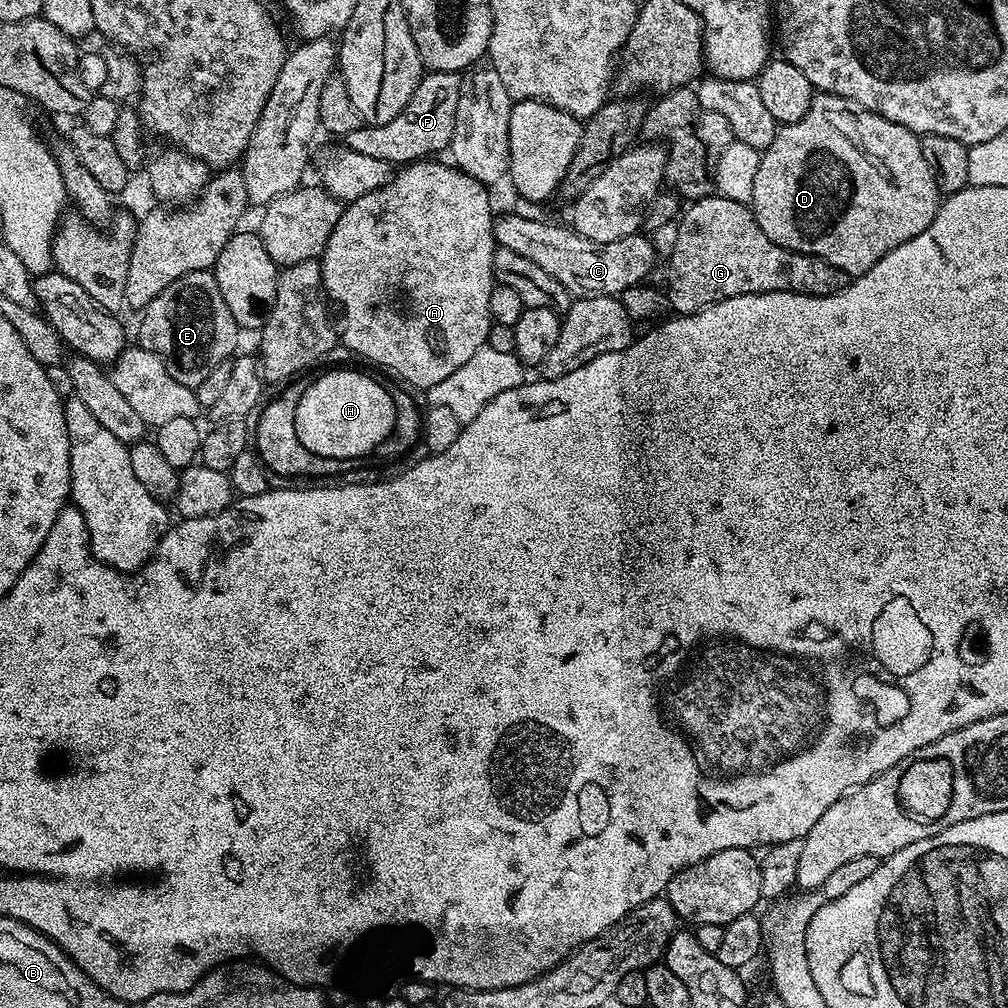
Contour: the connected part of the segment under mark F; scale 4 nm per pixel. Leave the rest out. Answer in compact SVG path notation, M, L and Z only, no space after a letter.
M425 71L420 77L418 86L410 98L410 102L398 114L398 118L390 118L385 124L362 126L346 137L346 144L351 151L358 154L370 154L370 158L378 158L393 166L411 164L414 160L435 157L452 143L455 110L462 91L461 73Z

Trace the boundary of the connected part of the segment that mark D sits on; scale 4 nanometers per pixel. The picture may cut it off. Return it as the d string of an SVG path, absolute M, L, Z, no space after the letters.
M816 94L812 97L812 109L798 122L783 125L777 131L774 142L770 142L770 146L763 149L758 174L754 174L754 194L750 207L762 234L766 234L770 242L788 248L791 252L822 258L830 262L830 266L838 266L838 270L842 270L848 277L855 278L866 274L870 266L878 263L890 250L902 246L902 242L910 242L914 234L922 234L922 230L926 230L926 226L934 222L934 214L939 210L941 203L942 193L934 182L934 174L930 174L930 166L926 166L926 158L922 158L920 137L915 132L911 132L906 126L898 126L882 118L877 112L853 110L849 101L843 100L840 96Z

